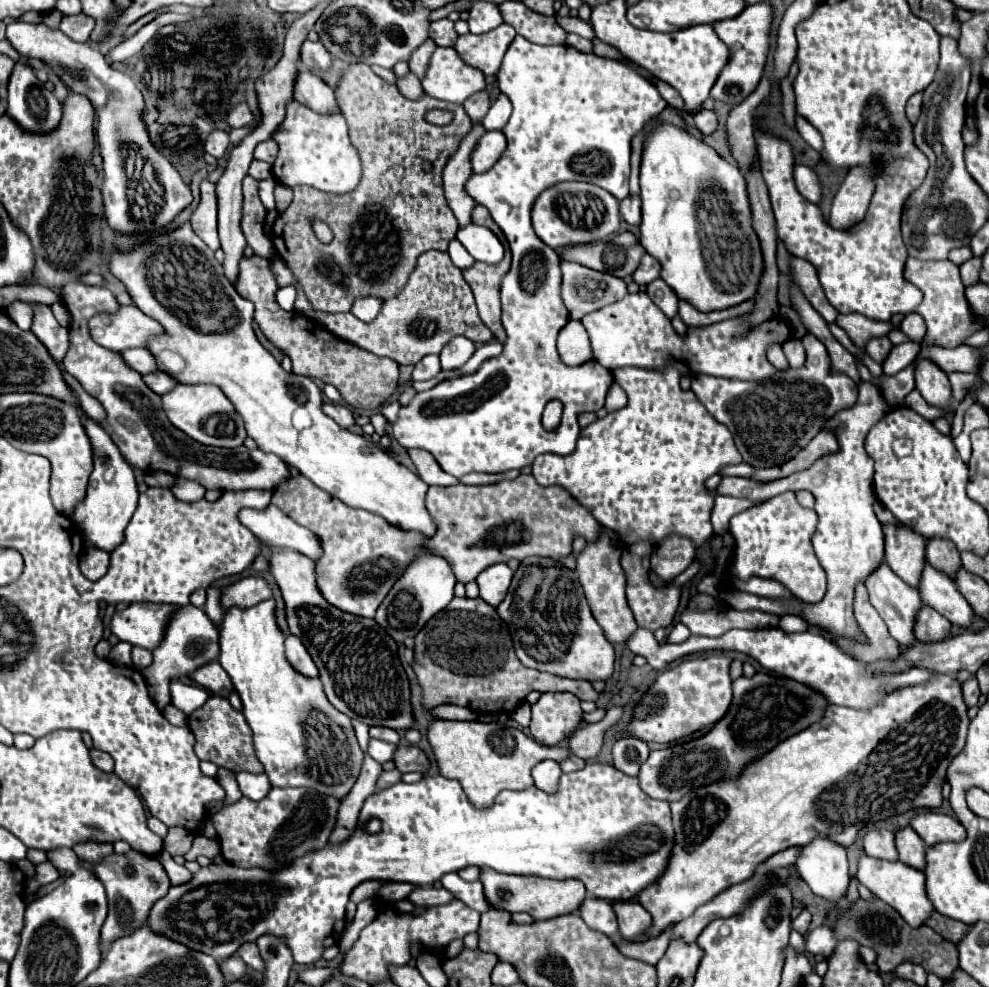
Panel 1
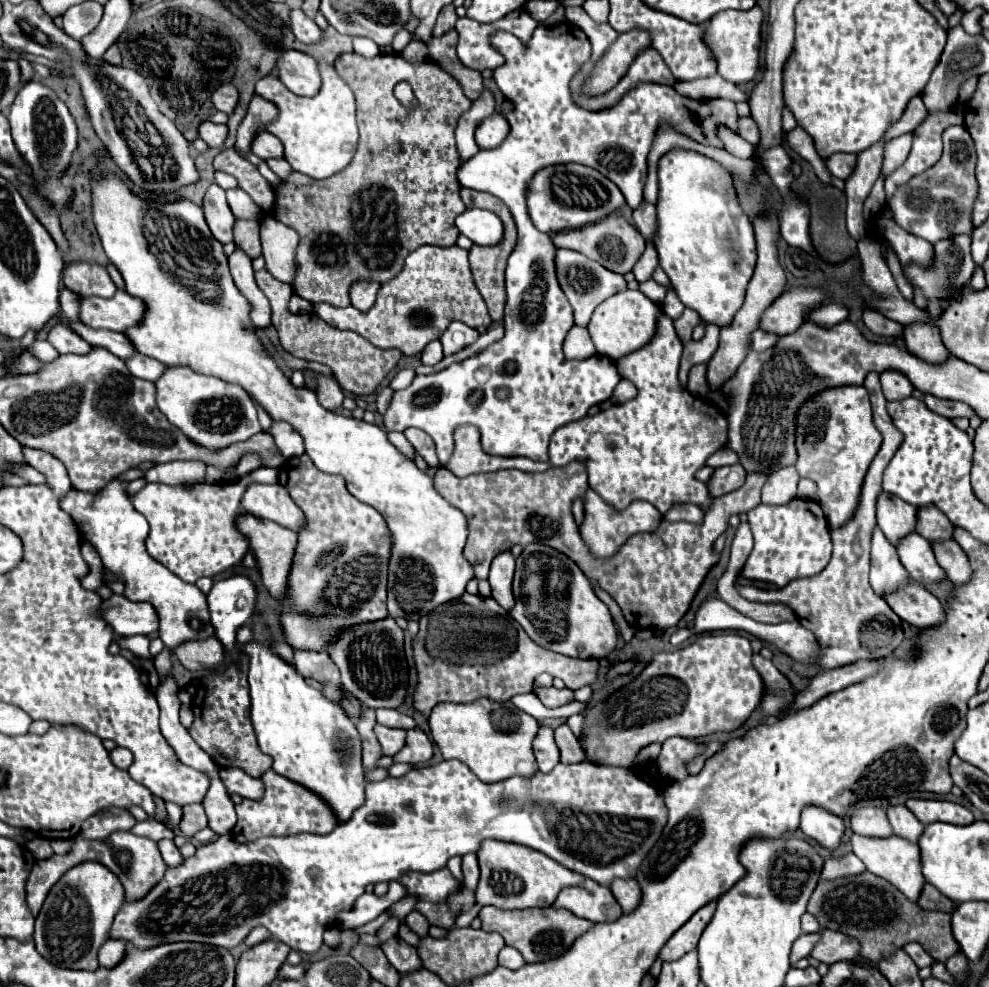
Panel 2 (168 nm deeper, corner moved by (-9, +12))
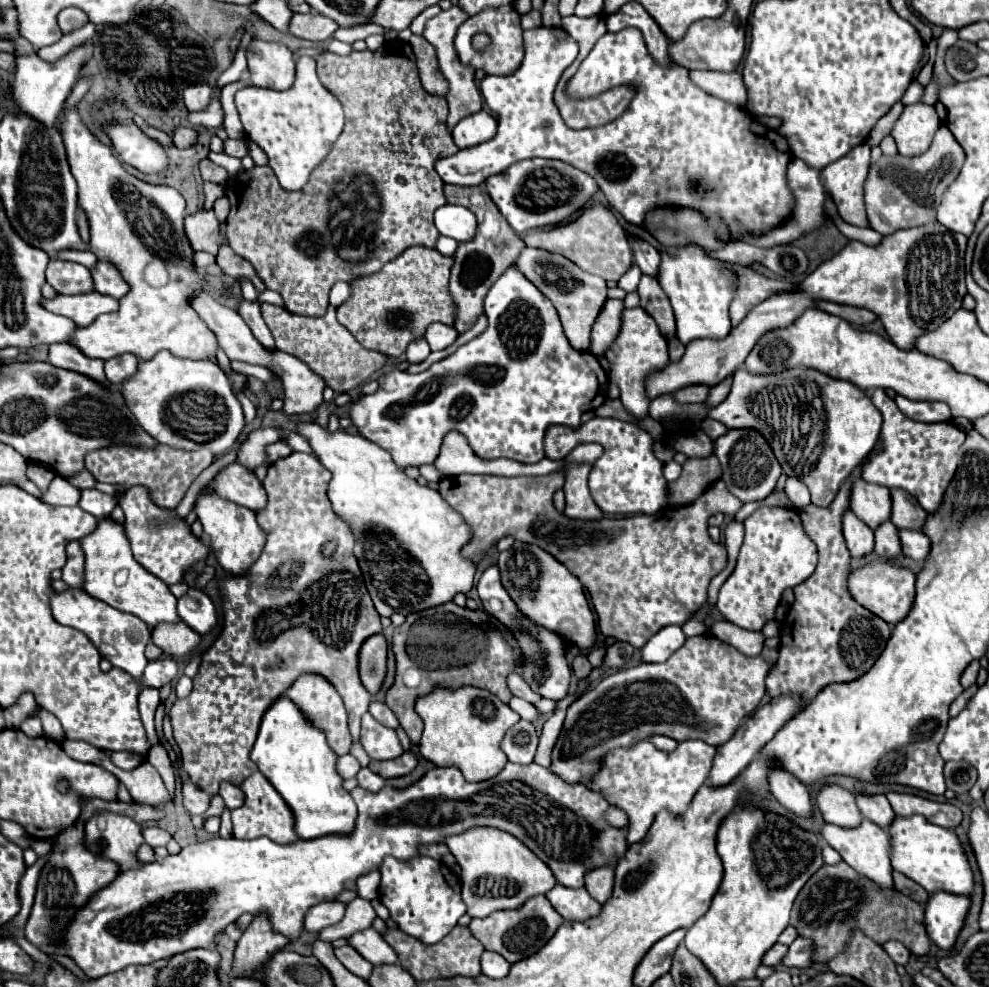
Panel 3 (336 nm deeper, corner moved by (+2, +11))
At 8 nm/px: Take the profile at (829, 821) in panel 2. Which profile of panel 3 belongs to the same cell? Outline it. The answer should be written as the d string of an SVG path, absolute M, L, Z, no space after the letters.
M779 765L771 767L767 773L771 793L795 815L809 817L811 815L811 797L807 787L789 771L781 769Z

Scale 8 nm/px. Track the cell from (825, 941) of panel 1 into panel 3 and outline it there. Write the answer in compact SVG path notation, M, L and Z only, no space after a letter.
M775 943L775 945L773 945L773 947L763 955L763 961L761 961L761 963L763 963L763 965L767 965L767 967L777 967L785 953L787 953L787 947L785 947L785 945Z

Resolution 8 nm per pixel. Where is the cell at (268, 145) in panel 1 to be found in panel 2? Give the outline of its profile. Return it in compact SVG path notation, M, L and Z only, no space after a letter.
M260 132L252 142L252 152L268 160L268 158L280 158L284 154L284 148L282 148L282 142L274 134Z

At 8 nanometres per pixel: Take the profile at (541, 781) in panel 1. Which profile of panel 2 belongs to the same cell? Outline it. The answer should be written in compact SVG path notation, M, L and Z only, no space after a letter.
M540 728L534 740L534 754L542 772L550 772L560 762L560 750L554 742L554 734L550 728Z

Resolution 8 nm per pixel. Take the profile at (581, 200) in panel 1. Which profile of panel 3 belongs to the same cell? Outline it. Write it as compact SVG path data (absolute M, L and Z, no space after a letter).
M527 159L507 167L503 173L487 177L485 189L513 231L523 233L567 221L571 213L579 211L583 203L591 199L591 195L597 191L597 183L591 181L587 173L581 173L563 161Z

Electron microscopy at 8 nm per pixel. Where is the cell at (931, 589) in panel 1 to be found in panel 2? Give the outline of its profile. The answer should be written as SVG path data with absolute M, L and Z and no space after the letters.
M916 532L906 536L906 540L902 540L902 544L898 544L898 556L900 556L902 564L906 566L906 570L910 572L912 580L922 586L948 580L946 570L942 570L942 566L938 566L932 544Z

